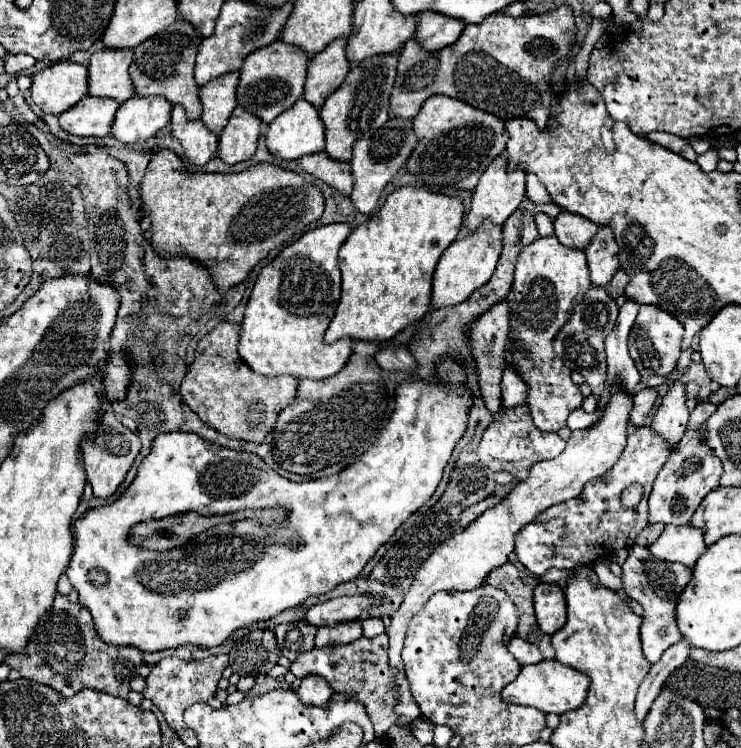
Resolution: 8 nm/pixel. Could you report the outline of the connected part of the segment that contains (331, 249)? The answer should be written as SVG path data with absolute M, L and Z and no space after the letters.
M345 223L311 229L261 269L245 309L239 339L239 355L255 373L323 379L345 367L351 355L351 339L329 345L323 335L341 297L337 253L349 233L351 229Z

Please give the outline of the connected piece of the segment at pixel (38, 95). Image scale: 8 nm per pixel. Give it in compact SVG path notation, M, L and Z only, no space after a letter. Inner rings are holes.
M59 61L33 75L31 97L45 111L61 115L87 95L87 67Z

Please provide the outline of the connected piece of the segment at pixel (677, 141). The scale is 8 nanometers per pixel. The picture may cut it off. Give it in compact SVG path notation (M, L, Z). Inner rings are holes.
M657 131L655 133L649 133L645 137L649 141L653 141L653 143L657 143L657 145L663 145L665 149L669 149L669 151L673 151L673 153L689 159L689 161L695 161L697 159L697 153L693 151L693 147L689 145L687 139L681 139L681 137L669 135L669 133L657 133Z

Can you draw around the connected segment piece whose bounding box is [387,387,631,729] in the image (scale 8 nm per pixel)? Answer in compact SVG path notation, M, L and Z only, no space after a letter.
M613 387L613 395L611 395L607 409L605 409L603 417L599 419L599 423L595 423L589 431L573 431L569 441L567 441L565 451L559 457L535 463L531 467L527 479L519 481L505 495L505 499L501 503L497 503L495 507L489 507L473 523L469 523L469 527L465 527L461 533L447 537L443 541L443 545L439 545L421 563L421 567L413 575L413 583L411 583L409 591L405 593L401 607L393 613L393 619L391 619L391 625L387 631L387 635L389 635L389 665L395 667L399 673L393 679L393 687L397 691L397 703L395 703L395 713L399 717L397 727L409 729L411 723L421 717L419 705L415 703L415 699L409 693L409 683L407 683L403 661L401 661L403 639L405 639L407 623L411 621L411 617L415 613L419 613L419 609L423 609L427 599L431 595L435 595L437 591L471 591L471 589L483 585L485 577L491 571L495 571L507 563L509 553L513 553L513 549L515 549L515 535L527 523L535 521L535 517L539 513L543 513L545 509L549 509L551 505L565 503L569 499L579 497L583 487L589 481L605 477L607 471L619 461L621 451L625 449L629 411L631 411L631 395L623 393L623 389L619 389L619 387Z

